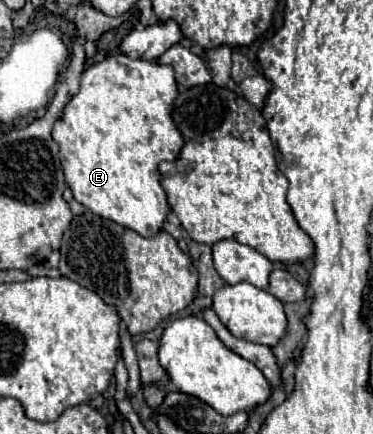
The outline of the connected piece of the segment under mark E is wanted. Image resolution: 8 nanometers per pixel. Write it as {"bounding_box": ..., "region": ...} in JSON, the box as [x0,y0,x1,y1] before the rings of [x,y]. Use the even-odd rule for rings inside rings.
{"bounding_box":[52,53,184,237],"region":[[[118,53],[94,63],[82,73],[80,91],[70,99],[62,119],[58,119],[52,129],[52,137],[60,145],[66,183],[70,185],[74,199],[92,213],[128,227],[142,237],[154,237],[162,229],[170,211],[166,191],[160,185],[158,165],[162,161],[176,161],[180,149],[184,147],[184,137],[180,135],[176,123],[172,123],[176,95],[178,87],[172,67],[144,59],[130,59],[128,55]]]}

